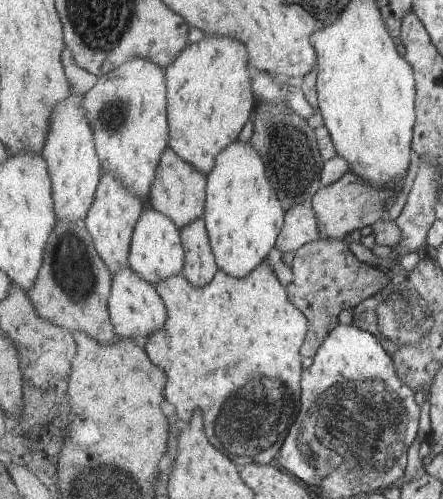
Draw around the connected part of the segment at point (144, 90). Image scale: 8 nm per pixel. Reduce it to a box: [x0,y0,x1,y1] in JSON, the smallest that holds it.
[83,57,169,198]

